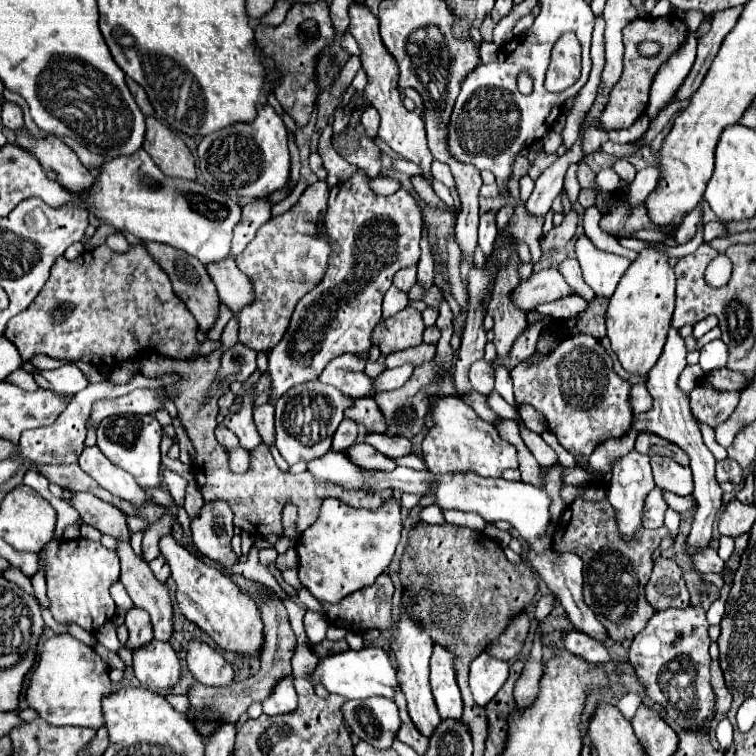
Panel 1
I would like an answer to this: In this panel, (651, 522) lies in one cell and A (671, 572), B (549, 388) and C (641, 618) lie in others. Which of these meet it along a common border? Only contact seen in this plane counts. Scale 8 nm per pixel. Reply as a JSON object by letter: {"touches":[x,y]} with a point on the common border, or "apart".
{"A":"apart","B":"apart","C":{"touches":[653,528]}}

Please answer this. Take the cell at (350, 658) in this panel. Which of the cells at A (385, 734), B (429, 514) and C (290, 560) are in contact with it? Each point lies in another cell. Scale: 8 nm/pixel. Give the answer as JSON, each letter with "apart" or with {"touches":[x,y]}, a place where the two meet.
{"A":{"touches":[370,697]},"B":"apart","C":"apart"}

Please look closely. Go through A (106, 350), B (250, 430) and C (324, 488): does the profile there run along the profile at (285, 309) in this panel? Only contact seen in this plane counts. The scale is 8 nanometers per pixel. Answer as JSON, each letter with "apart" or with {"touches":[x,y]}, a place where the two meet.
{"A":"apart","B":"apart","C":{"touches":[239,327]}}

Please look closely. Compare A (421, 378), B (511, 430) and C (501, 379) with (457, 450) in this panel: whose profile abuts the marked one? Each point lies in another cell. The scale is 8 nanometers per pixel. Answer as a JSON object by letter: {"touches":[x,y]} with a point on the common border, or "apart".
{"A":{"touches":[450,395]},"B":{"touches":[503,438]},"C":"apart"}

